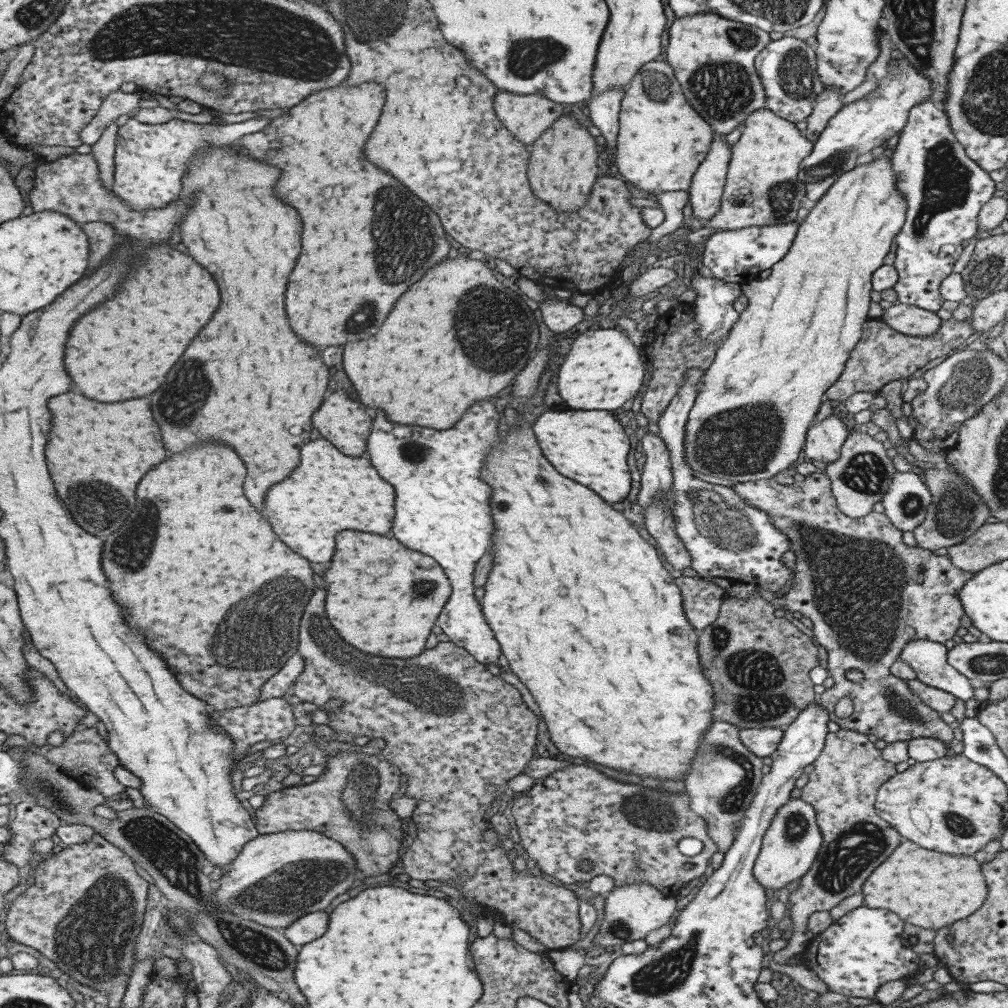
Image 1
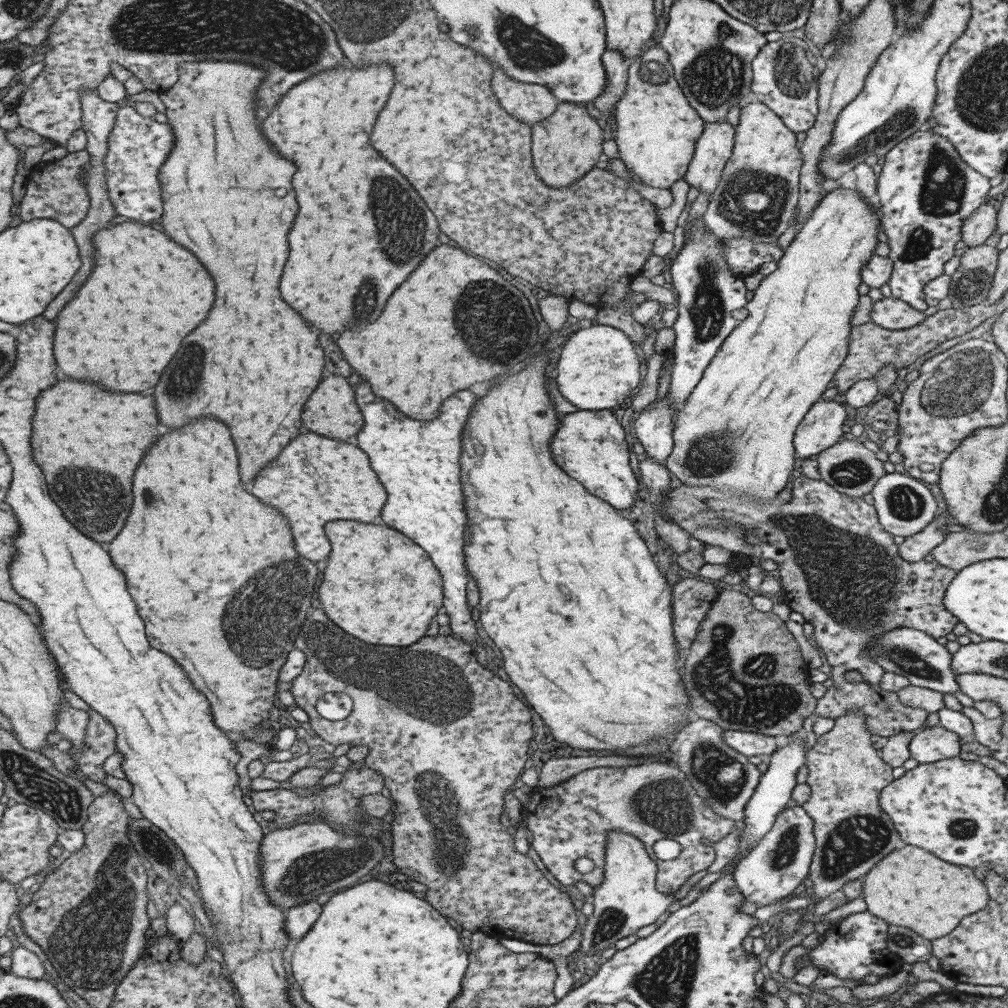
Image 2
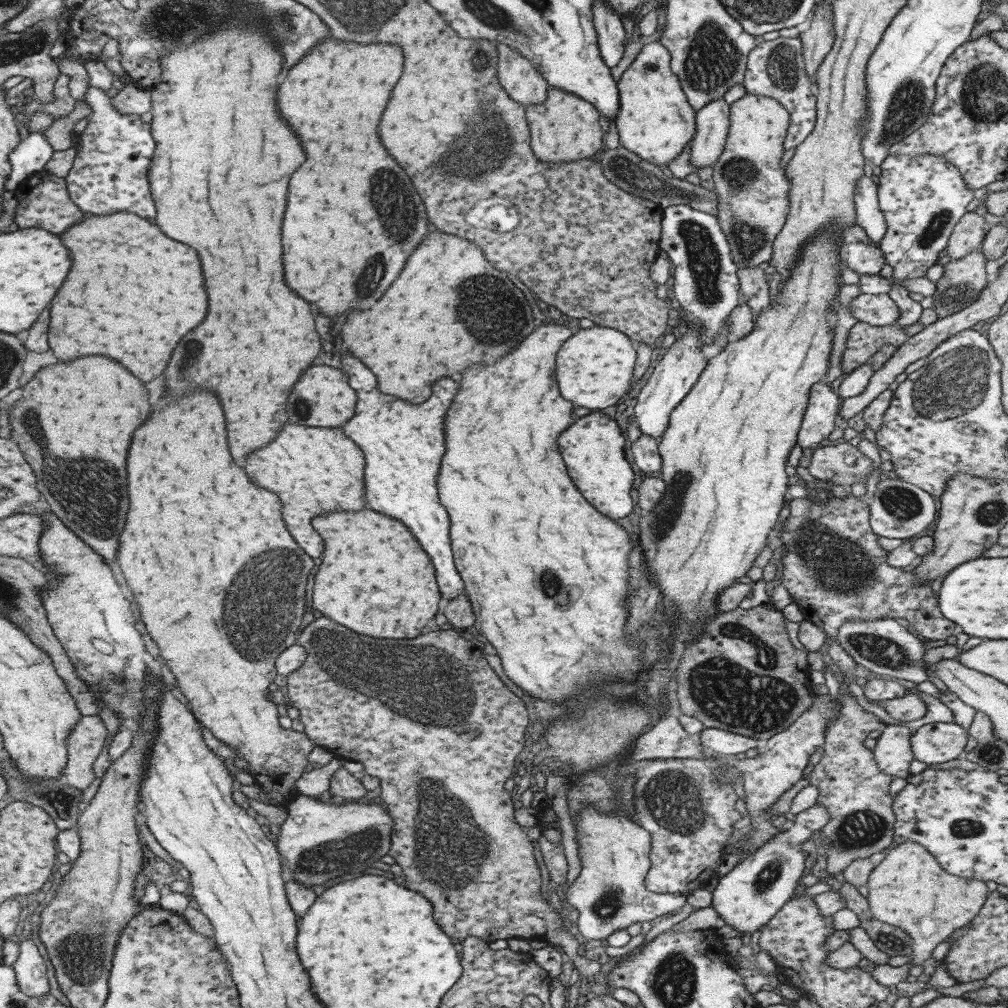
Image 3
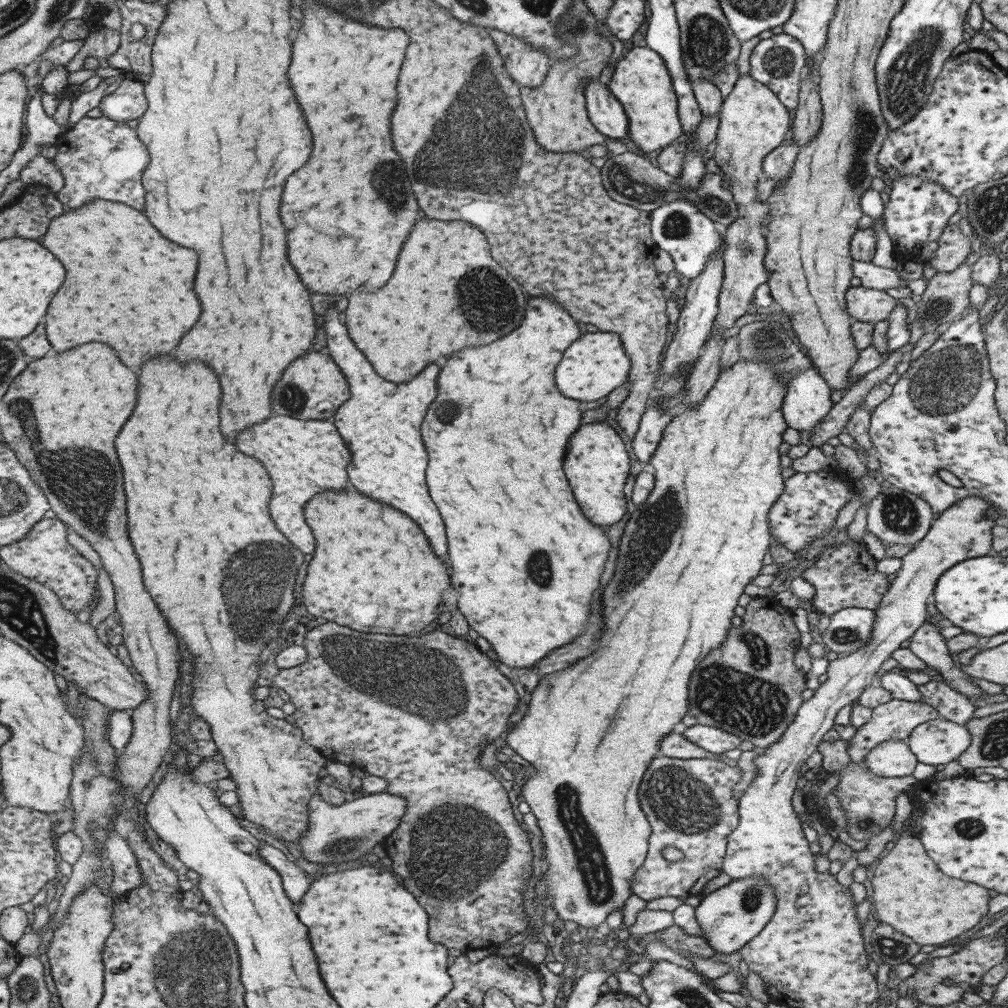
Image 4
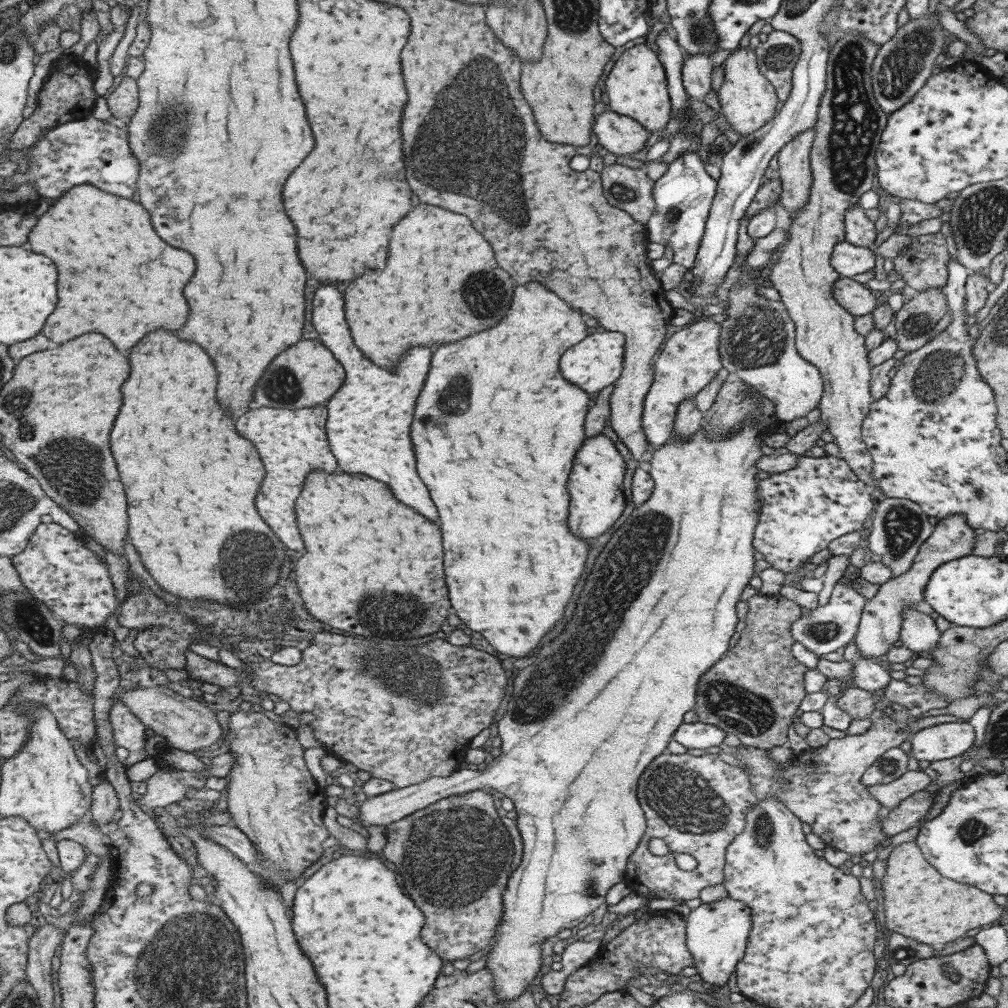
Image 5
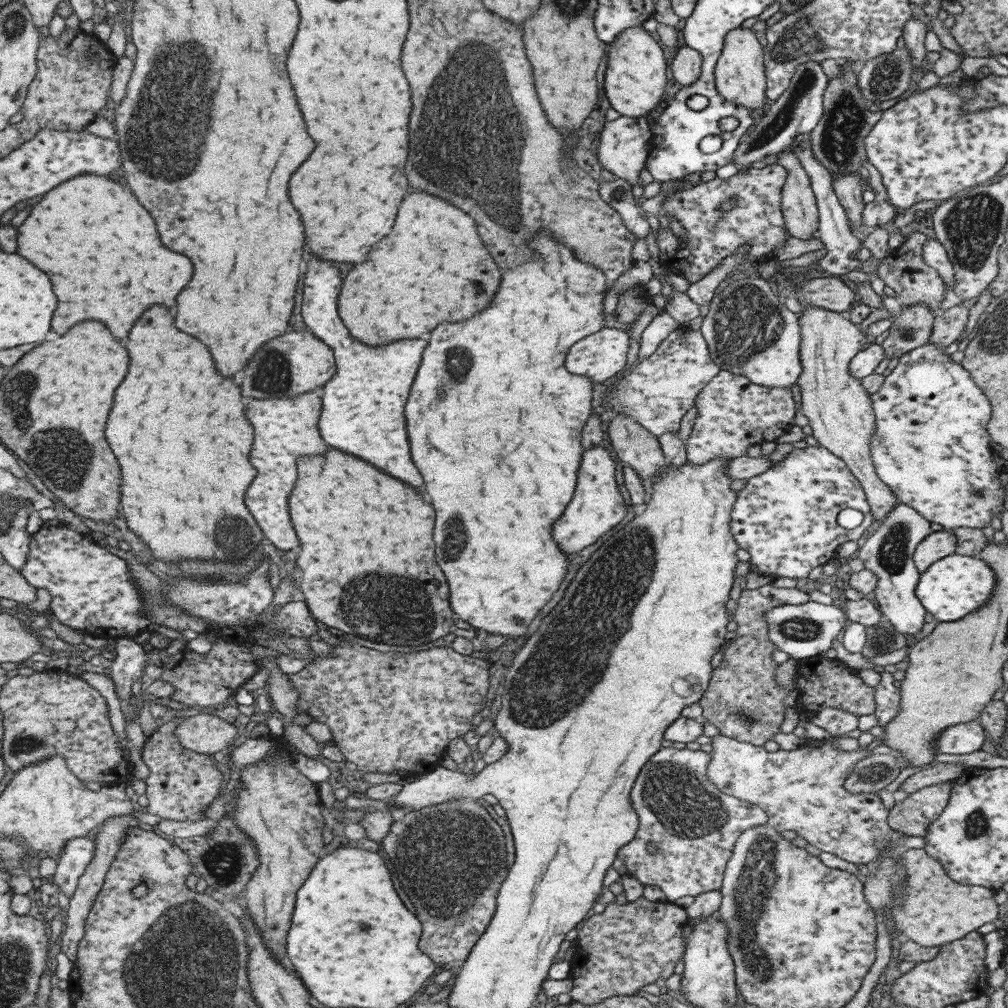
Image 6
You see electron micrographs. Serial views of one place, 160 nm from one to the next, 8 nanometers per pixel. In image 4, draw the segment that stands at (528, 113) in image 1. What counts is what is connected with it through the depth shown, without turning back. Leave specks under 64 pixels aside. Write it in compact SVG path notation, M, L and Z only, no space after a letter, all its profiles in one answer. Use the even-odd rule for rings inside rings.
M487 29L487 32L495 43L508 77L520 88L536 87L544 79L552 62L545 51L497 29Z

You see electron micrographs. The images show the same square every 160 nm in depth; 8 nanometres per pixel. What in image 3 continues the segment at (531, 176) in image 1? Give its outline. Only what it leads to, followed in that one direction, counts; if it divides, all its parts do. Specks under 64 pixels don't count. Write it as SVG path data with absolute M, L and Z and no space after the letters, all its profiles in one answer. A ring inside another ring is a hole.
M547 87L542 103L527 105L524 117L530 132L530 149L541 162L553 164L589 158L604 141L604 132L599 125L599 113L582 98L570 92Z

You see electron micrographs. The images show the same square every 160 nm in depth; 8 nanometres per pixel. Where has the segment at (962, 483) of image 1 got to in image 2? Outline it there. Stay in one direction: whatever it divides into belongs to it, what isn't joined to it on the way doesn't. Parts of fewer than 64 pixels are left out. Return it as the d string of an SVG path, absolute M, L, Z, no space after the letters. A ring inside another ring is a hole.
M946 511L935 514L933 521L925 528L904 538L904 541L898 545L898 555L907 562L922 560L923 556L936 547L949 532L959 532L965 528L957 525Z

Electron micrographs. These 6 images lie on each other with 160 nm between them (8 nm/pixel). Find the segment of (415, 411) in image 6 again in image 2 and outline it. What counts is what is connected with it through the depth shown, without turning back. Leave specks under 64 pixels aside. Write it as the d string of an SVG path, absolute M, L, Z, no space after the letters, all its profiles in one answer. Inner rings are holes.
M537 352L529 358L523 370L517 374L503 374L493 378L487 394L475 402L469 412L469 418L463 426L461 434L461 456L459 456L459 470L461 470L461 492L463 492L463 506L465 506L465 532L463 540L463 562L469 576L475 580L479 590L479 626L487 634L489 640L501 650L503 664L510 678L522 692L523 698L531 704L531 708L541 720L551 728L555 740L569 744L571 748L579 750L627 750L637 744L647 744L657 738L667 738L673 728L683 728L687 724L687 696L683 686L679 688L679 674L677 674L677 656L671 632L671 587L659 572L645 543L637 534L632 522L625 519L619 512L600 498L587 494L579 482L569 478L565 472L557 468L549 452L549 438L557 430L557 412L547 396L545 384L545 366L547 366L547 352Z

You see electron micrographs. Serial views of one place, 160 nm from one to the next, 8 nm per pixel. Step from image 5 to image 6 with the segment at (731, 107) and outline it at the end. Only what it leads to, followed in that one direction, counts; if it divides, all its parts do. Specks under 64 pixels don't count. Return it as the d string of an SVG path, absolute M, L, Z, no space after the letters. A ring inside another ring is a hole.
M741 25L732 28L723 38L723 46L714 64L714 87L727 102L744 106L750 111L763 107L765 96L765 75L762 46L751 29Z

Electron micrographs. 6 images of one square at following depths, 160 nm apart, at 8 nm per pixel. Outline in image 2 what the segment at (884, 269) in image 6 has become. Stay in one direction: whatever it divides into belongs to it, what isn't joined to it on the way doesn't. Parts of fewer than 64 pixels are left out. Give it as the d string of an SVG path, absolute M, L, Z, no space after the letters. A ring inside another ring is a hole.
M983 202L963 221L960 235L966 249L980 246L992 237L995 233L996 212L989 203Z

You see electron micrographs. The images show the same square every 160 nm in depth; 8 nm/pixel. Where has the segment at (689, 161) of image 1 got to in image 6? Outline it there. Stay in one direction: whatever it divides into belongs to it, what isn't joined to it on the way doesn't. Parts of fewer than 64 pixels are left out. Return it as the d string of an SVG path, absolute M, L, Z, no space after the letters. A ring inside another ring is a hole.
M641 25L623 30L615 36L605 51L606 68L603 77L603 90L610 107L624 117L645 116L661 100L665 85L666 52L659 47L658 41Z

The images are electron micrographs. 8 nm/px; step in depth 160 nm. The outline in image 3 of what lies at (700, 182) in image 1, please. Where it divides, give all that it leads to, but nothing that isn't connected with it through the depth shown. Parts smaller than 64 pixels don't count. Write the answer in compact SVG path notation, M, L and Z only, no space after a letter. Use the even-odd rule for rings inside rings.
M723 98L704 104L694 114L695 130L690 140L690 165L699 168L712 166L722 151L727 134L728 104Z

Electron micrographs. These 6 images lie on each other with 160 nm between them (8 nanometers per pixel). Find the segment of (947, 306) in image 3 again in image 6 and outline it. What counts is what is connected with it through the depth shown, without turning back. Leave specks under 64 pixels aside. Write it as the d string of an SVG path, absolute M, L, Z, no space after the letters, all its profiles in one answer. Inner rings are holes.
M923 303L903 307L899 316L891 318L887 336L880 343L884 357L898 359L902 354L927 343L937 315Z

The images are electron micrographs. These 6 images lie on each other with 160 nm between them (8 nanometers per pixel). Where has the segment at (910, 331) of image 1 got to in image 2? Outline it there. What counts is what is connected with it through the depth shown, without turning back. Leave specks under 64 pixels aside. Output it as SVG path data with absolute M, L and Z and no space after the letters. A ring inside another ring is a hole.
M881 297L881 300L871 304L869 318L871 323L881 328L898 331L911 328L927 317L896 298Z

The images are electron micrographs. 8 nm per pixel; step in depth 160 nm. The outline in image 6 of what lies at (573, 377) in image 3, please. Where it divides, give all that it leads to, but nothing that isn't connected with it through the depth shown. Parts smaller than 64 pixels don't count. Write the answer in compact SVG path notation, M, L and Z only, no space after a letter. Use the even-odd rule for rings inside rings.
M602 327L601 330L575 342L565 358L565 368L571 374L591 378L593 386L619 374L625 366L629 334L624 330Z

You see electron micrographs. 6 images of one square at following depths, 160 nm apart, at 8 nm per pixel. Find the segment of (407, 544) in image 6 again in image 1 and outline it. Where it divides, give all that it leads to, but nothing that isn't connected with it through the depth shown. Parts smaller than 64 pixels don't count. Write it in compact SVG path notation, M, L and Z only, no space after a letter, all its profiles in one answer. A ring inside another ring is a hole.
M359 530L339 532L339 550L331 560L325 580L329 584L327 614L331 622L335 622L335 630L339 630L339 634L343 634L343 638L359 650L385 658L411 658L423 650L425 638L429 636L433 622L451 590L445 574L429 556L401 546L395 538L365 534Z

